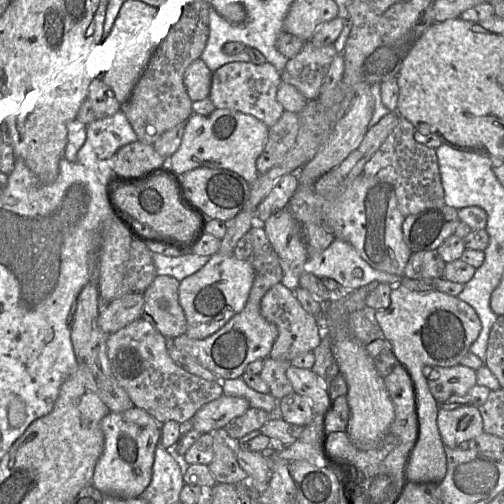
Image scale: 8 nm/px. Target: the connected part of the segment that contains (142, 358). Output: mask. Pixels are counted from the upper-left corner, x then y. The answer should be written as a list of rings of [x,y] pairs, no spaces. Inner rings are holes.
[[[144,317],[108,334],[106,345],[107,357],[118,384],[127,392],[134,406],[145,410],[159,424],[166,421],[187,423],[202,406],[223,395],[223,387],[217,381],[205,380],[178,366],[168,354],[167,338]]]

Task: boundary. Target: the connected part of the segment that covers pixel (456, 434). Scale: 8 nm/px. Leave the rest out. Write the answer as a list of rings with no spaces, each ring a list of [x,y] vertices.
[[[462,405],[454,409],[440,406],[437,426],[445,446],[456,448],[484,432],[478,407]]]

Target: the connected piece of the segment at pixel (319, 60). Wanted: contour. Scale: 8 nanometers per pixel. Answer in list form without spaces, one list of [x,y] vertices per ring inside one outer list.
[[[305,41],[301,51],[288,60],[280,72],[280,78],[294,86],[308,101],[315,99],[336,54],[334,45],[316,47],[310,41]]]

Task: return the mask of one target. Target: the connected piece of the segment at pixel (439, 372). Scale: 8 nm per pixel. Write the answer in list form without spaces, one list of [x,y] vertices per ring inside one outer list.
[[[462,364],[428,366],[425,367],[425,374],[429,389],[439,404],[466,395],[477,384],[476,370]]]

